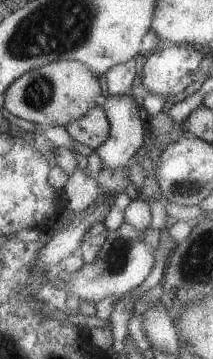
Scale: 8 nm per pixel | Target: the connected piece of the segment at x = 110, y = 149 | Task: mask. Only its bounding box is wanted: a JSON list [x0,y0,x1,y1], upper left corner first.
[95,89,145,169]

